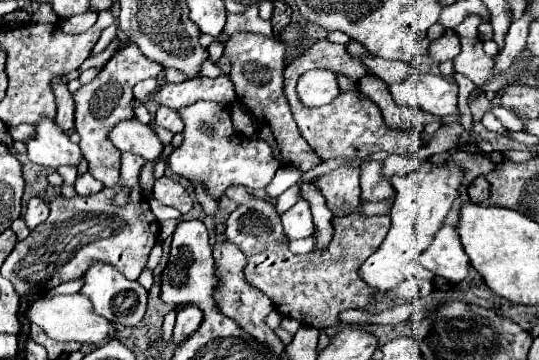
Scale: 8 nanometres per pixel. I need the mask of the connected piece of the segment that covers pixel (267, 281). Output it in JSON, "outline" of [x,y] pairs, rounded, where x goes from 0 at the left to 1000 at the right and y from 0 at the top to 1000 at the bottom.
{"outline":[[[423,519],[417,542],[445,564],[445,575],[419,614],[419,658],[460,719],[453,742],[460,786],[482,803],[508,842],[508,853],[534,853],[534,881],[590,914],[627,903],[627,869],[638,858],[672,858],[690,842],[690,819],[698,808],[690,808],[664,769],[664,747],[712,669],[724,631],[720,597],[679,603],[657,592],[620,608],[620,658],[605,697],[549,708],[527,669],[523,619],[505,564],[460,542],[453,519]]]}

